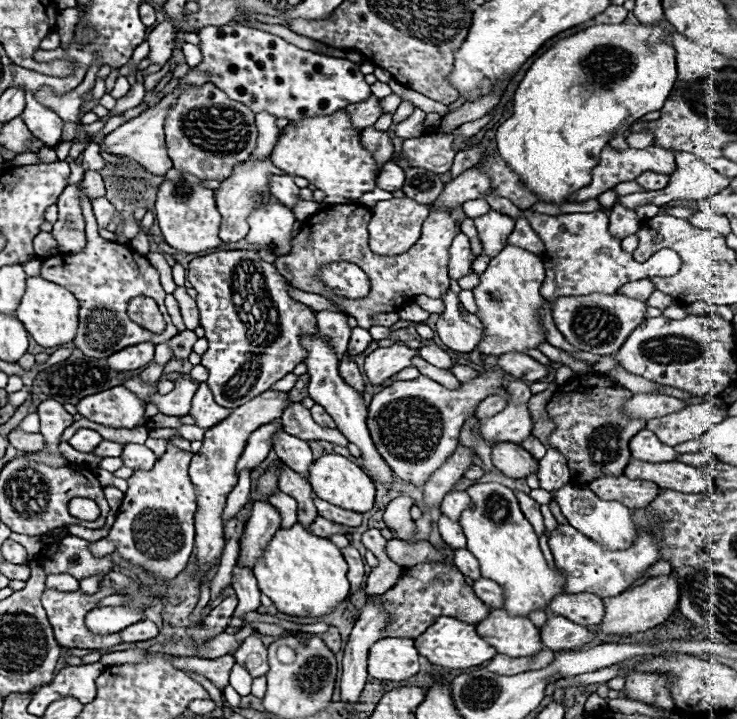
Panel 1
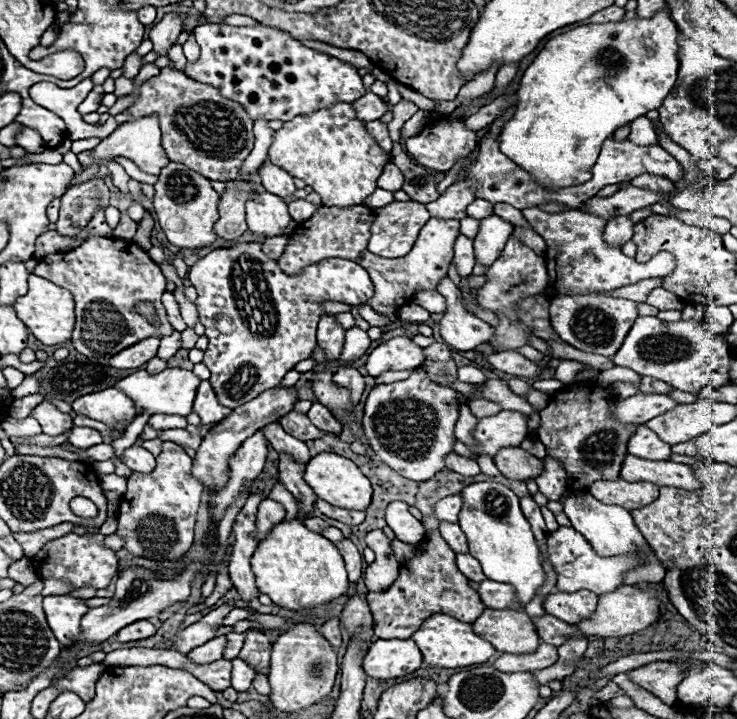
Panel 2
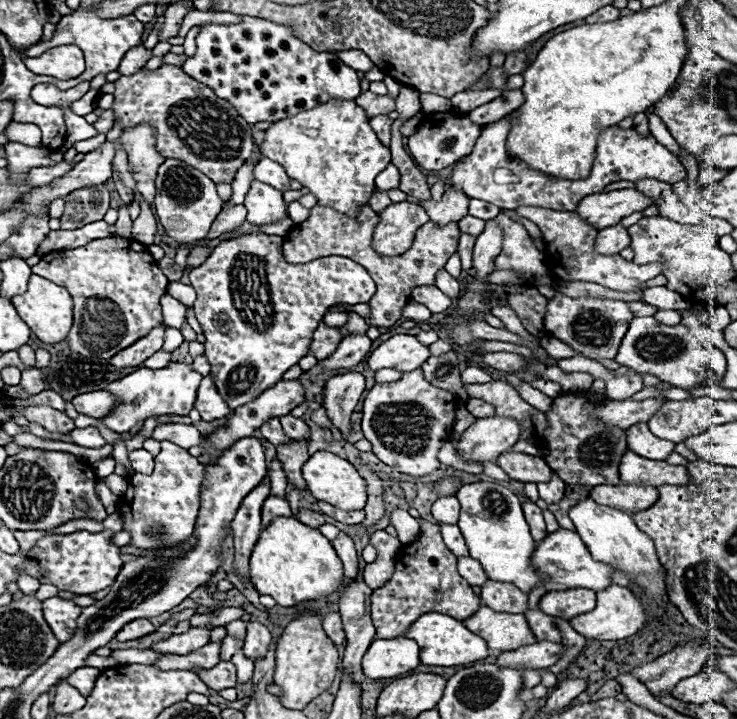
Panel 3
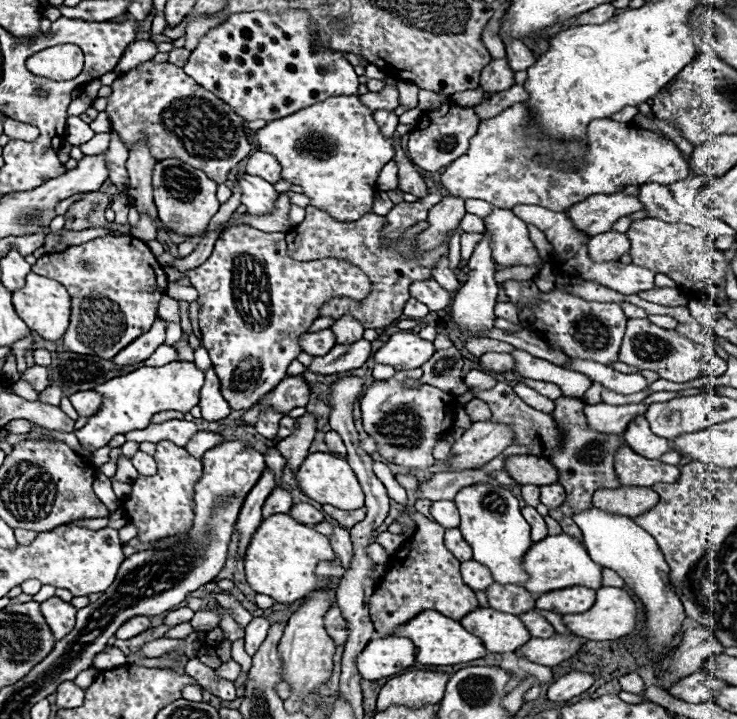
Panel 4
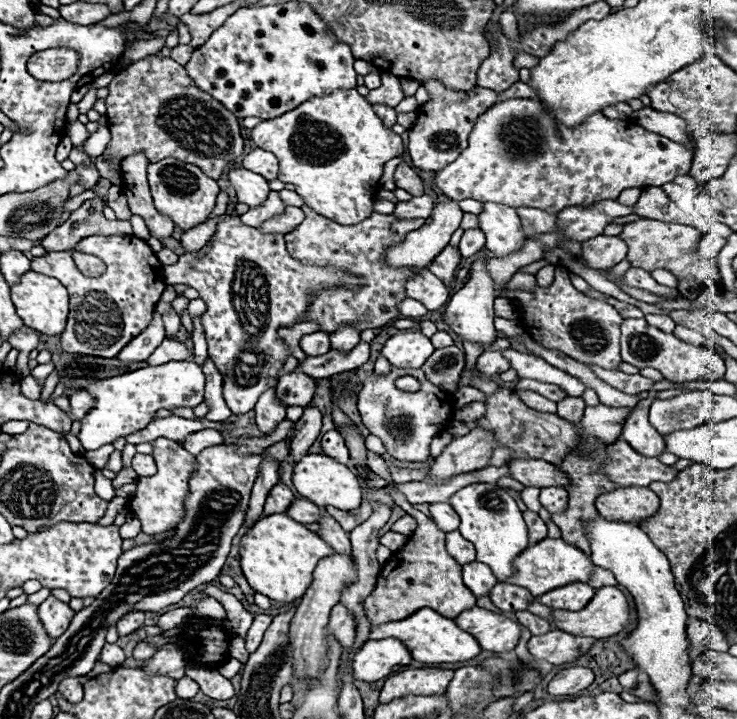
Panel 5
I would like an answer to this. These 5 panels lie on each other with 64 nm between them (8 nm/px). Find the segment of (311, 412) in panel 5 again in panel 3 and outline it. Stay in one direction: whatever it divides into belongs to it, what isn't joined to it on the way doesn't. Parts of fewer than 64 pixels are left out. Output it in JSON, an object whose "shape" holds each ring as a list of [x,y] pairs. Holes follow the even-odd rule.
{"shape":[[[308,438],[302,440],[292,440],[286,444],[276,446],[278,460],[282,462],[282,468],[288,476],[288,480],[294,484],[296,490],[306,490],[306,482],[302,478],[302,466],[310,458],[308,456]]]}

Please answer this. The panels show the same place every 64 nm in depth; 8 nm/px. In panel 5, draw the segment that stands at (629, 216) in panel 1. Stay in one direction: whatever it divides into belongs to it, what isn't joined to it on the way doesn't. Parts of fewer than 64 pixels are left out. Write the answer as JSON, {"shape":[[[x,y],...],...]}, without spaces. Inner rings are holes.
{"shape":[[[596,236],[582,242],[582,258],[588,268],[610,270],[626,258],[626,242],[618,236]]]}

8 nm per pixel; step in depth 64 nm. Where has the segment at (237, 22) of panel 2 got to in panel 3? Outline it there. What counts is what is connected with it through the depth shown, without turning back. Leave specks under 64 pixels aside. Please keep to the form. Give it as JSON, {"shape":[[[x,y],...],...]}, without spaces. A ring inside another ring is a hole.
{"shape":[[[190,11],[183,19],[177,36],[185,37],[192,26],[206,24],[237,24],[242,16],[230,12]]]}

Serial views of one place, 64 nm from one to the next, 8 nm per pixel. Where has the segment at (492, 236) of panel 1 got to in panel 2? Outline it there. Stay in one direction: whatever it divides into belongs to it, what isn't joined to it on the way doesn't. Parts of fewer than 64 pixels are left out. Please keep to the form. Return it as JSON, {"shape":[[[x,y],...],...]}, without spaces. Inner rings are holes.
{"shape":[[[488,216],[486,220],[480,220],[480,232],[474,238],[476,264],[490,268],[490,264],[502,254],[502,248],[506,246],[510,232],[512,224],[498,216]]]}

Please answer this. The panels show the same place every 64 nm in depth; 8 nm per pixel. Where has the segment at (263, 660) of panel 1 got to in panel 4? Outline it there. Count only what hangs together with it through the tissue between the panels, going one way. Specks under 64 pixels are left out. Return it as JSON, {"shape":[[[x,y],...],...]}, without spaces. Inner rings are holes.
{"shape":[[[260,616],[260,618],[254,618],[248,626],[246,626],[246,652],[252,656],[254,652],[256,652],[256,648],[260,648],[260,644],[262,644],[262,640],[266,638],[266,634],[268,634],[268,628],[270,628],[270,624],[268,624],[268,620],[264,618],[264,616]]]}

